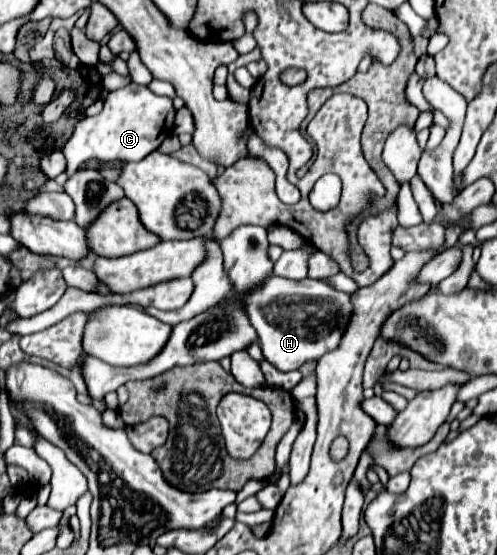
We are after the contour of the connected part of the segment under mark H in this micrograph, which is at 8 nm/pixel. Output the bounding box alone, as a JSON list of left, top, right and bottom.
[249,275,353,371]

